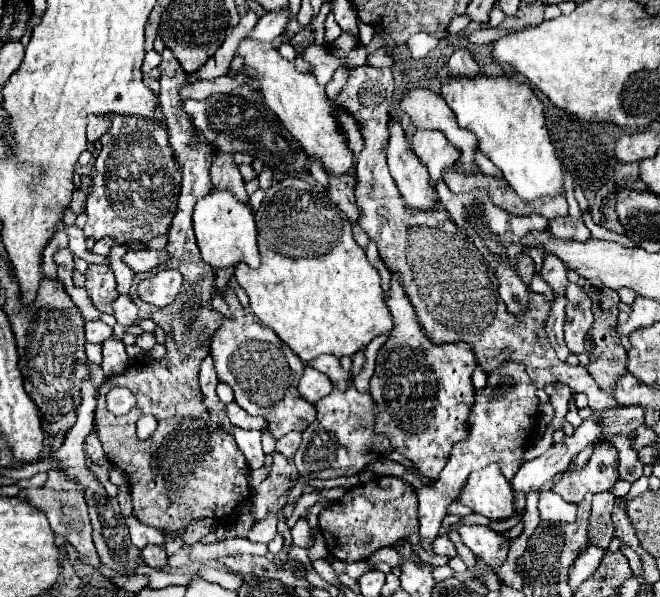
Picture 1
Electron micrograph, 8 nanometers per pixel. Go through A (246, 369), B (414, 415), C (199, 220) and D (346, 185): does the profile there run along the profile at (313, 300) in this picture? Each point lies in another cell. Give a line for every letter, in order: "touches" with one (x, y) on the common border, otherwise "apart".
A: touches (277, 335)
B: touches (390, 315)
C: touches (257, 248)
D: touches (343, 213)

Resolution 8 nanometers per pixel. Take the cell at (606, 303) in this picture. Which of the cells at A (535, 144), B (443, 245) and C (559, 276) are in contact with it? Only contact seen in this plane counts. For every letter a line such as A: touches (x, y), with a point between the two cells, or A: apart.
A: apart
B: touches (597, 383)
C: apart

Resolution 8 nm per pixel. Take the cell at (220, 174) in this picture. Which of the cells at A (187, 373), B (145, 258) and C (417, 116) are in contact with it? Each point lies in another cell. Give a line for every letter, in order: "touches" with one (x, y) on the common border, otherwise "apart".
A: touches (209, 170)
B: apart
C: apart

